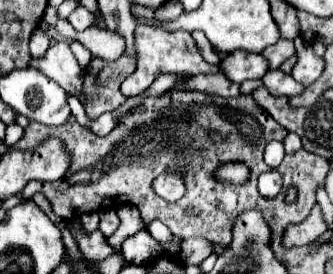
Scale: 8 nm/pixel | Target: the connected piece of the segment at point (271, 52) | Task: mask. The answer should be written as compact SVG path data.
M280 39L278 43L274 43L272 47L266 47L262 51L262 55L266 57L270 69L278 69L282 65L282 61L286 61L288 57L292 57L296 53L294 49L294 43L288 41L288 39Z

